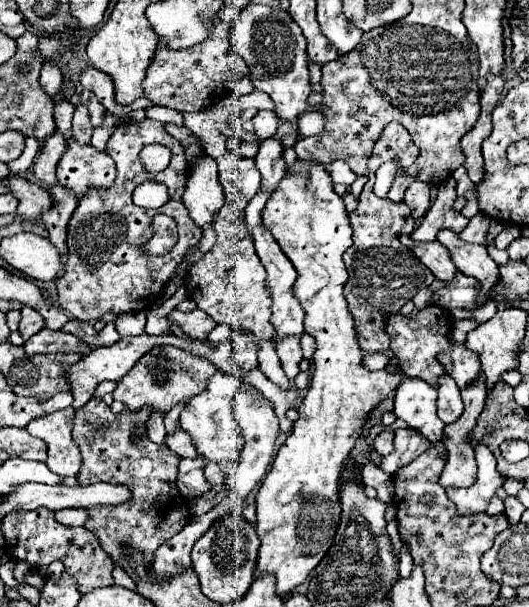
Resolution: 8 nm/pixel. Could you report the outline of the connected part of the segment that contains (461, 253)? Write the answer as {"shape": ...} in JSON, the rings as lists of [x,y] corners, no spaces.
{"shape":[[[441,229],[441,233],[437,233],[437,241],[449,249],[451,259],[461,273],[479,279],[481,297],[477,299],[477,305],[483,305],[489,299],[487,295],[499,277],[497,263],[487,255],[487,249],[477,243],[461,241],[459,235],[451,229]]]}

